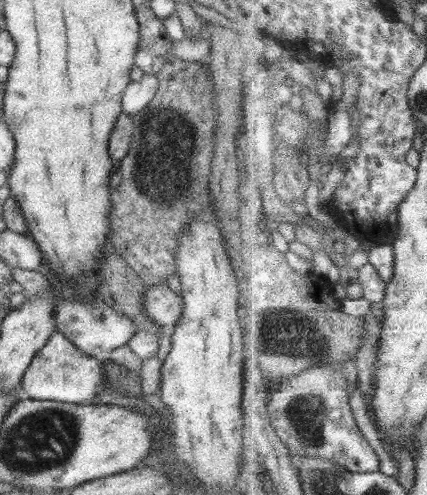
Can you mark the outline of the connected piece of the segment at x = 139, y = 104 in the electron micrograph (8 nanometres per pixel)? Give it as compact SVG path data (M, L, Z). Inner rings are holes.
M143 74L139 81L130 81L121 96L122 111L127 115L143 115L155 91L157 91L155 74Z

